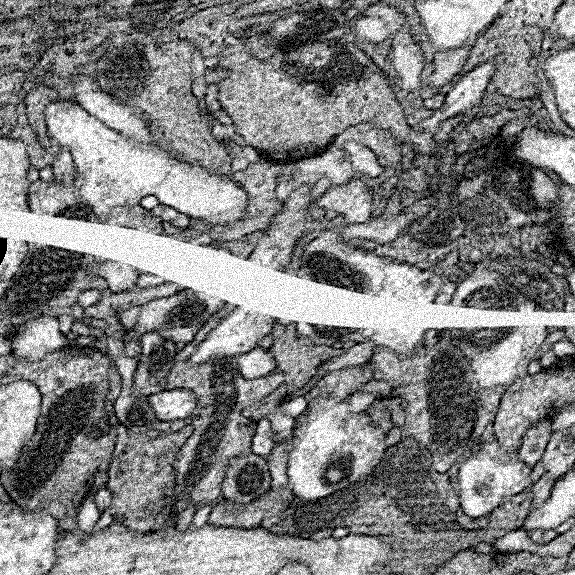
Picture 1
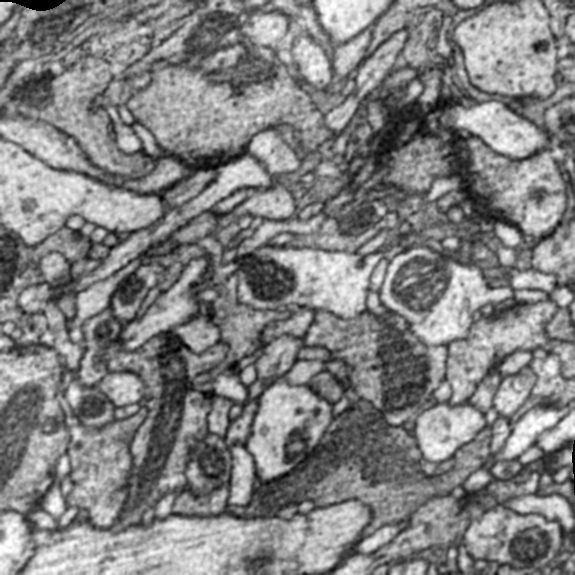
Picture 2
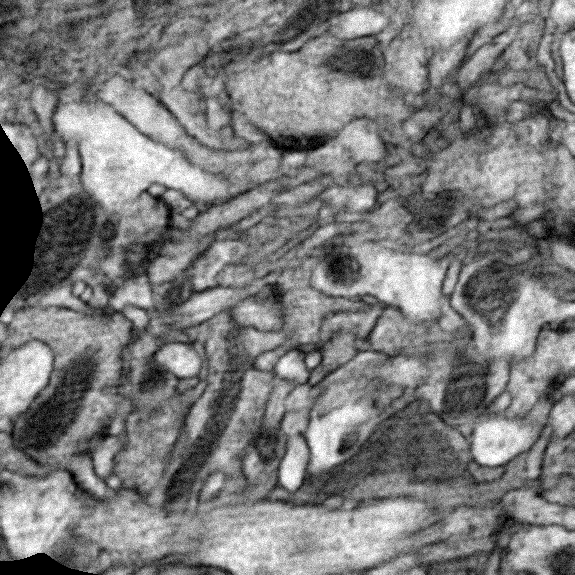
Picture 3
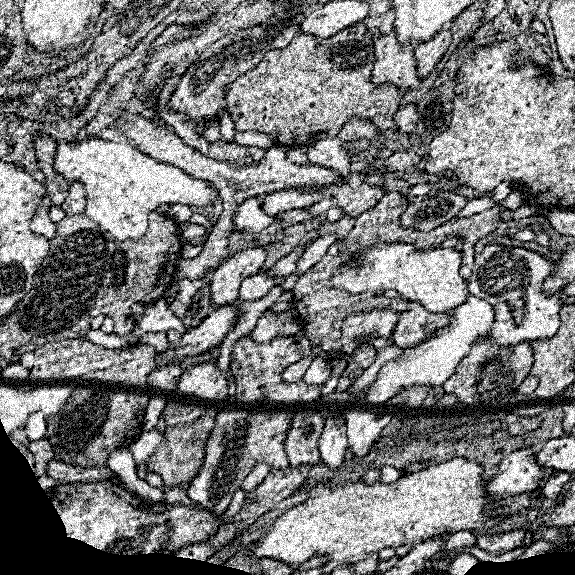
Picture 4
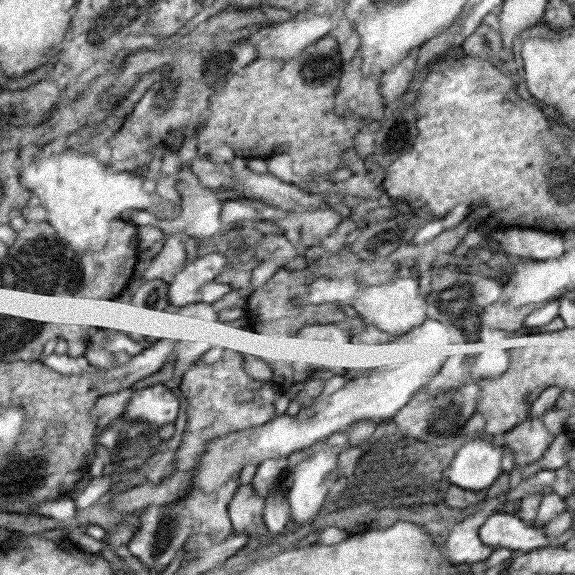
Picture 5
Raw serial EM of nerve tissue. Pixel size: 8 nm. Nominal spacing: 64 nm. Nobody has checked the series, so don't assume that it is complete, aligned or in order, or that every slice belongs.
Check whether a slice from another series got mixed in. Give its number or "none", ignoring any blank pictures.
none

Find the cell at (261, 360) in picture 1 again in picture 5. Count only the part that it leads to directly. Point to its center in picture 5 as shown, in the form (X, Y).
(215, 354)

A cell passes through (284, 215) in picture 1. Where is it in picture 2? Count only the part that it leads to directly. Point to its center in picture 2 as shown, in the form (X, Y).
(178, 306)

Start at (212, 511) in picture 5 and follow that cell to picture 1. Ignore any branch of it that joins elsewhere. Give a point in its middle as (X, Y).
(222, 434)

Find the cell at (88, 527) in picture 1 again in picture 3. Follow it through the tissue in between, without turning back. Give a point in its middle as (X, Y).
(104, 455)

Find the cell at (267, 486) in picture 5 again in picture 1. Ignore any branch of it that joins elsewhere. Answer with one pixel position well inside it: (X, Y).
(360, 402)

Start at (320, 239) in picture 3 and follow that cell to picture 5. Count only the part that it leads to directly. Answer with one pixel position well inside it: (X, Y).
(260, 275)

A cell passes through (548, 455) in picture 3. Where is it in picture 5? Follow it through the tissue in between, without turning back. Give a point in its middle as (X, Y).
(529, 513)

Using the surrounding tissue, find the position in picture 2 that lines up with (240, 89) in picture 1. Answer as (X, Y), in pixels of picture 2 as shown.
(150, 96)

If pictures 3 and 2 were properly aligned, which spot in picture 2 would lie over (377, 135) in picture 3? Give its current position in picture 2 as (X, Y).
(287, 144)

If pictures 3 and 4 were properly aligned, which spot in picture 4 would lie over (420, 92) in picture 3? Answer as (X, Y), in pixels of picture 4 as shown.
(414, 74)

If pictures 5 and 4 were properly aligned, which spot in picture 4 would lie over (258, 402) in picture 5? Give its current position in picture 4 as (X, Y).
(308, 380)

